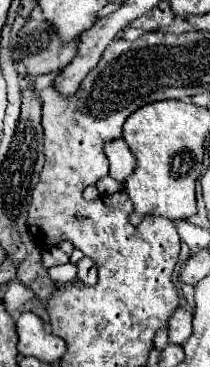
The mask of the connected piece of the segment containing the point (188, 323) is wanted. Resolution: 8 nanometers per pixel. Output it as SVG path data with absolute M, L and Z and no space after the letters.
M178 308L168 320L168 340L172 344L184 344L192 334L192 310Z

